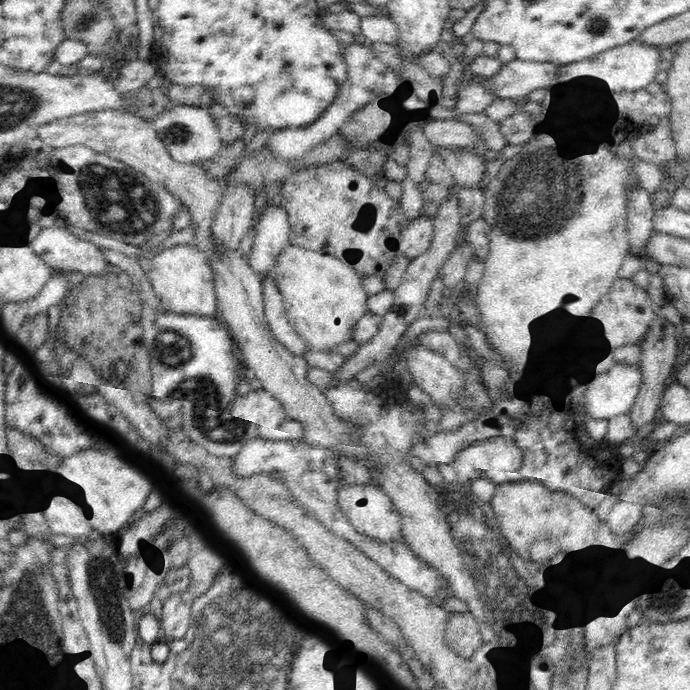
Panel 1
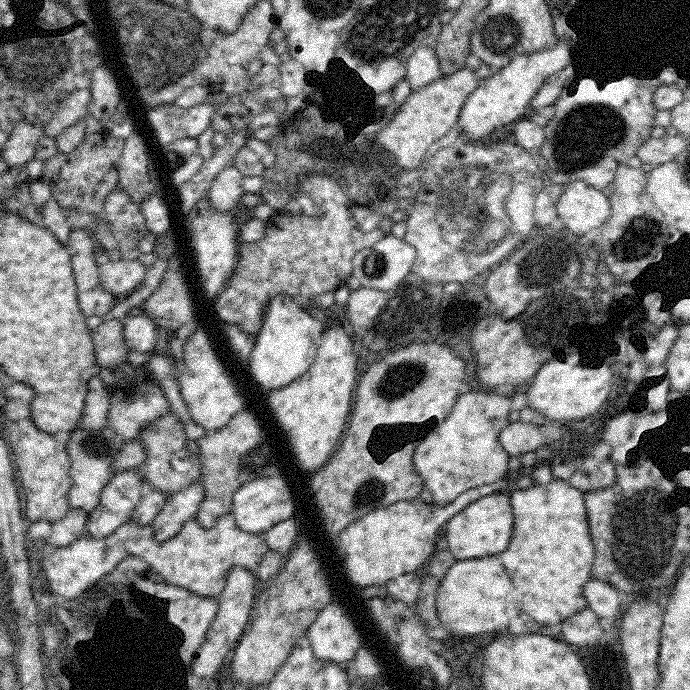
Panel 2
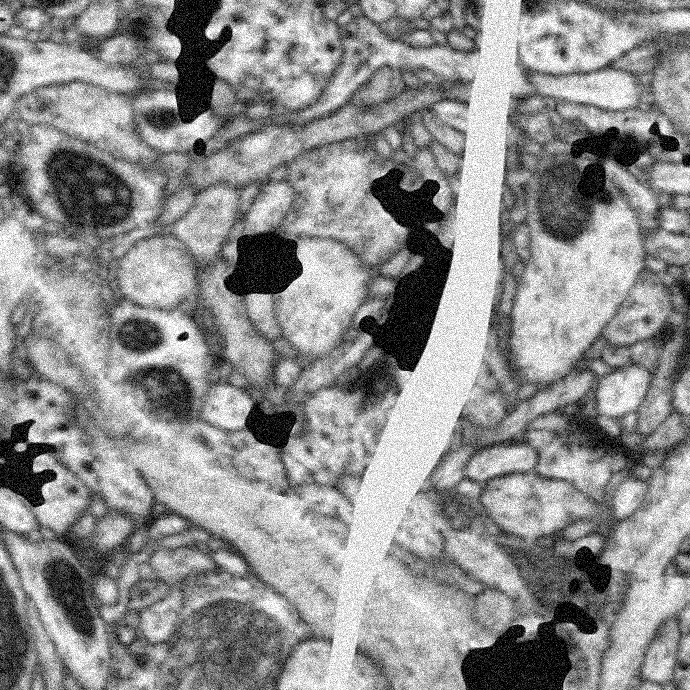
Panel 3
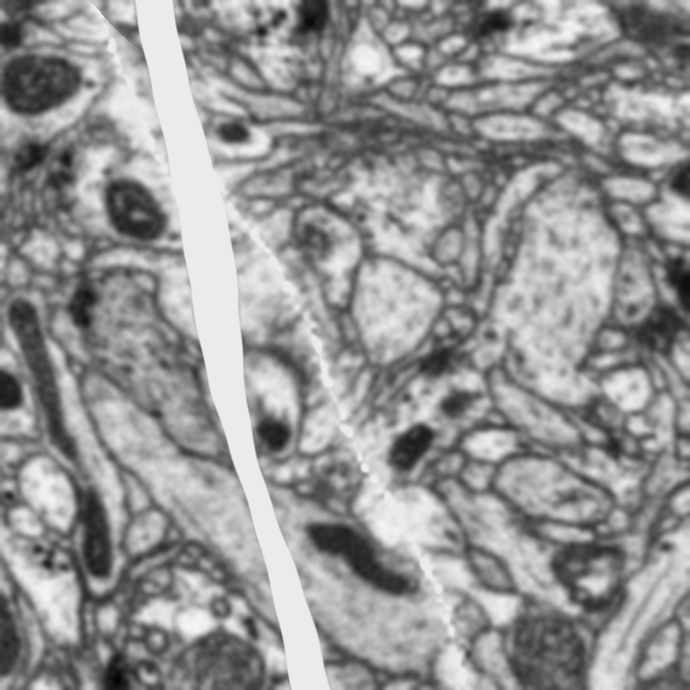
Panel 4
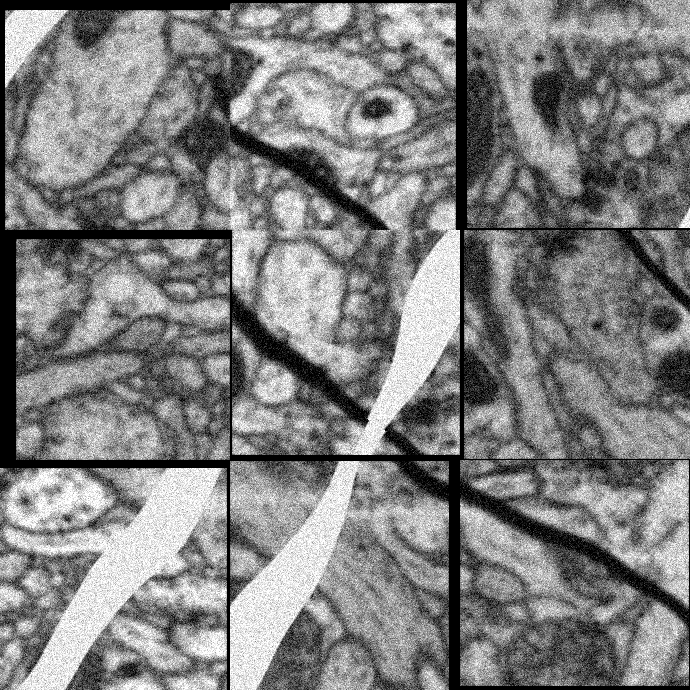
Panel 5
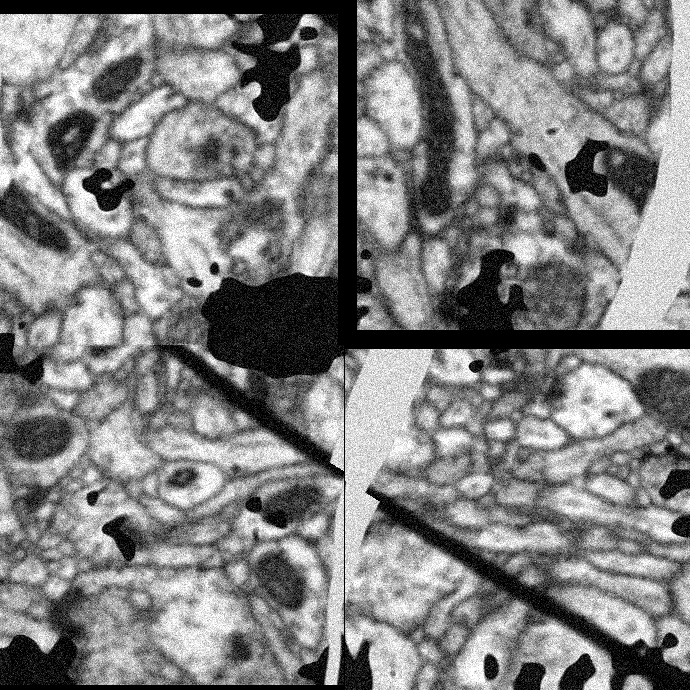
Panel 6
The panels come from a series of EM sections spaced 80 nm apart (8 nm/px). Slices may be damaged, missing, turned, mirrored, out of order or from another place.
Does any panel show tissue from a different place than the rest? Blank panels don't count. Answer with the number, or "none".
2

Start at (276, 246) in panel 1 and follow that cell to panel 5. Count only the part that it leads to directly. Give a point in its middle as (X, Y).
(29, 438)

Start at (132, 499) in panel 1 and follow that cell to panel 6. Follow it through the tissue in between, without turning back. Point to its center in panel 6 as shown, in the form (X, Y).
(392, 96)

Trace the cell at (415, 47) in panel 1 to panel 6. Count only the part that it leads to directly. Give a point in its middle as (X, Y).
(449, 363)

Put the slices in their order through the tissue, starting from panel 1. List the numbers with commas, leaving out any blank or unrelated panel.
1, 3, 5, 4, 6

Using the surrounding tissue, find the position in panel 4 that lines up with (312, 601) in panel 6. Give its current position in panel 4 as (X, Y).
(346, 260)

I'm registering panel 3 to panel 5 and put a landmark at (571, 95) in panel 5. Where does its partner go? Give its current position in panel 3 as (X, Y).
(89, 585)

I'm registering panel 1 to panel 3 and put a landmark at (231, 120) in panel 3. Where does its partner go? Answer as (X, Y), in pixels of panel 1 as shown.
(231, 136)

